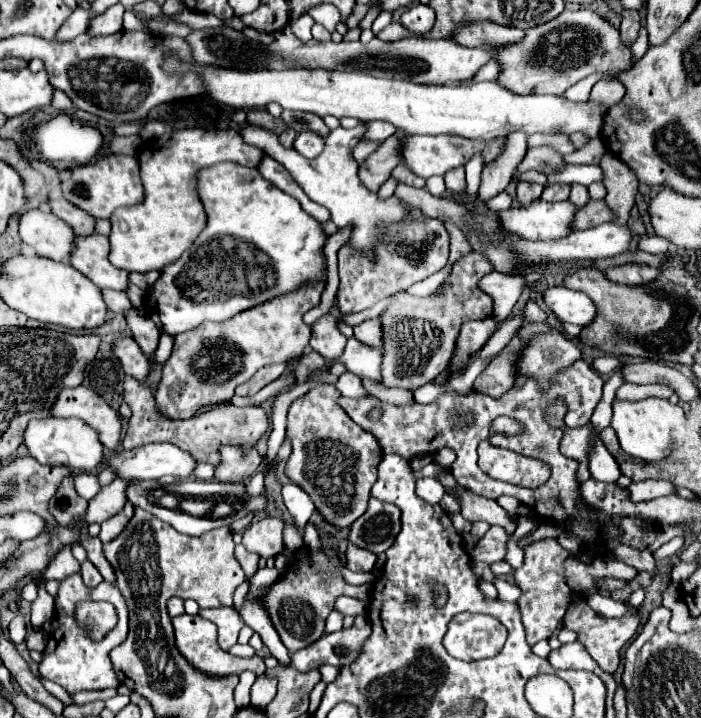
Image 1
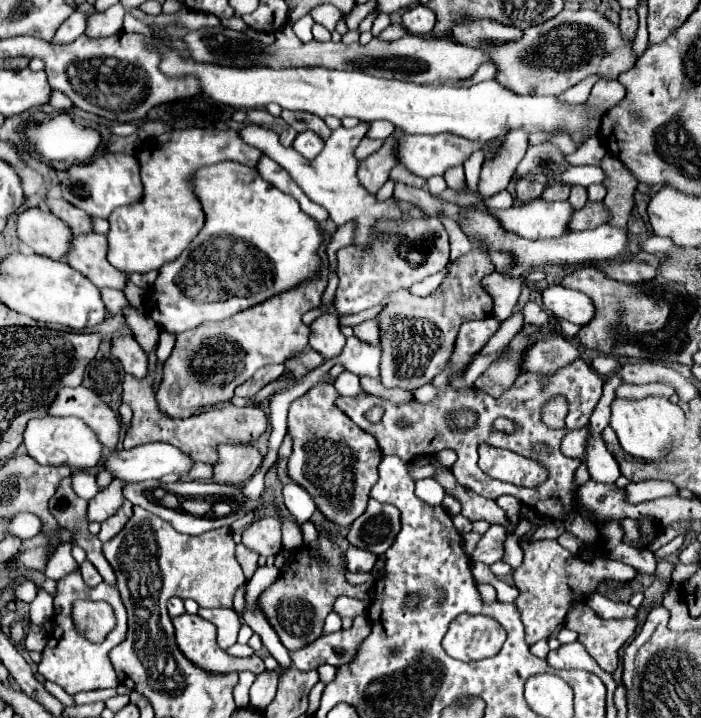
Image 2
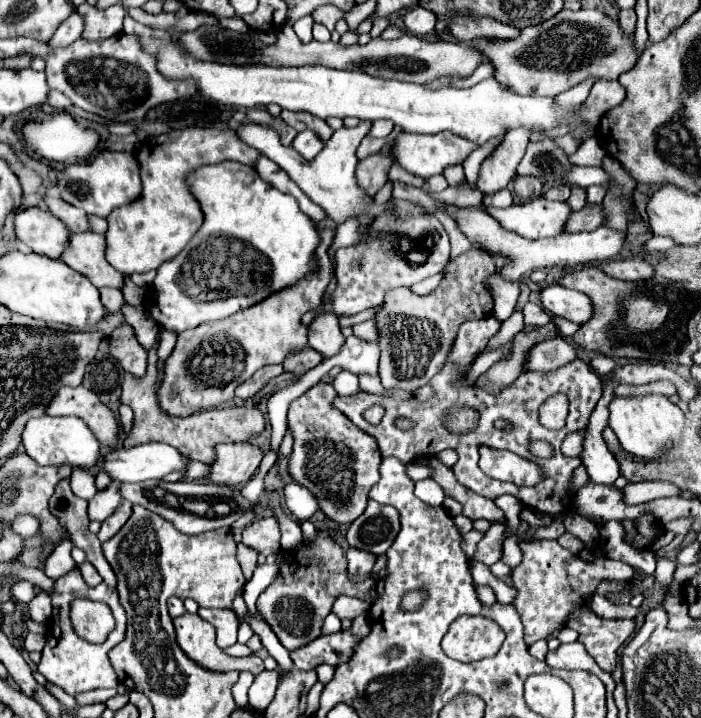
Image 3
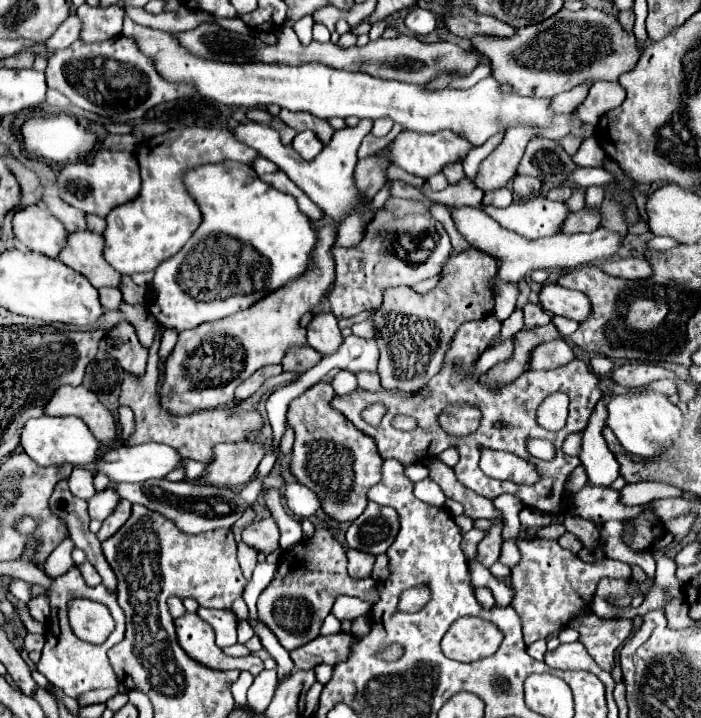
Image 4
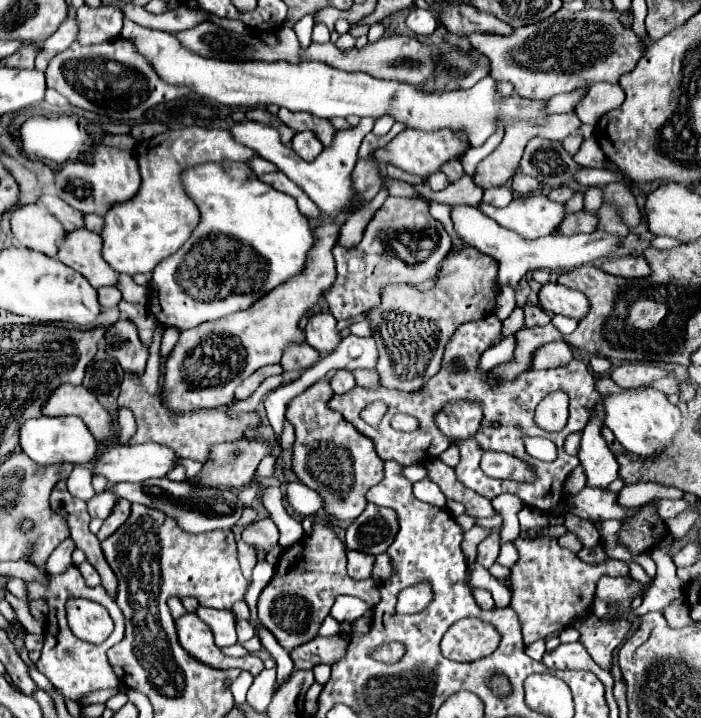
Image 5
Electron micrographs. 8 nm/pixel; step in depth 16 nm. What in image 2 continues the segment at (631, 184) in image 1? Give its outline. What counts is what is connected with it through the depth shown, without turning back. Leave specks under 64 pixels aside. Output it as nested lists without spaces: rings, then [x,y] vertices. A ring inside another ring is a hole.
[[[604,156],[600,168],[606,172],[608,180],[604,180],[604,186],[608,190],[604,204],[608,206],[612,220],[610,224],[616,224],[620,228],[624,228],[624,224],[630,218],[630,210],[634,208],[634,194],[638,188],[638,180],[632,178],[632,172],[628,172],[628,168],[624,168],[624,164],[620,164],[620,160],[616,160],[614,156]]]

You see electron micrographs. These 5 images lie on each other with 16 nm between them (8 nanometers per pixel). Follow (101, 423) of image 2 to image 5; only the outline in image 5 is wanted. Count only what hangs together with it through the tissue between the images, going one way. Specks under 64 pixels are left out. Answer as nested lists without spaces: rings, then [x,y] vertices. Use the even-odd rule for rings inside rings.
[[[62,384],[60,388],[56,388],[56,392],[52,392],[52,396],[48,398],[48,404],[44,404],[44,414],[82,418],[88,430],[96,436],[96,440],[104,442],[104,446],[108,446],[116,436],[112,430],[114,420],[110,412],[84,386]]]

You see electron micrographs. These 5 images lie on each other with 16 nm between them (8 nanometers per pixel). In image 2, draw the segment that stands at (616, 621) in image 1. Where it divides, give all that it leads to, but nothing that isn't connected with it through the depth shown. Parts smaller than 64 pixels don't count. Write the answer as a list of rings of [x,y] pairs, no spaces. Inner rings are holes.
[[[582,600],[580,604],[574,604],[570,610],[568,610],[568,616],[566,616],[566,622],[564,622],[566,628],[578,632],[578,642],[582,642],[588,650],[588,654],[598,662],[598,666],[604,670],[604,672],[614,672],[618,668],[618,650],[634,636],[636,632],[636,626],[638,626],[638,618],[632,616],[632,618],[612,618],[612,620],[604,620],[600,616],[594,616],[594,610]]]

